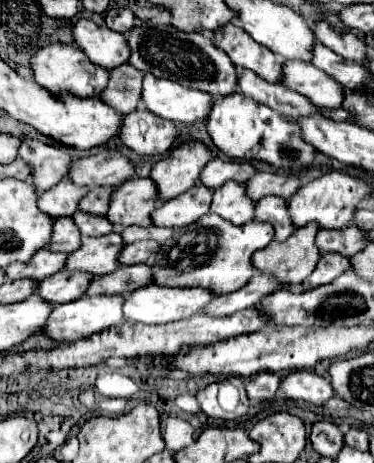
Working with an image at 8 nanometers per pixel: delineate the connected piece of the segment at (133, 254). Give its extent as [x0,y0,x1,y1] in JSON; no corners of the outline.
[120,240,160,266]

